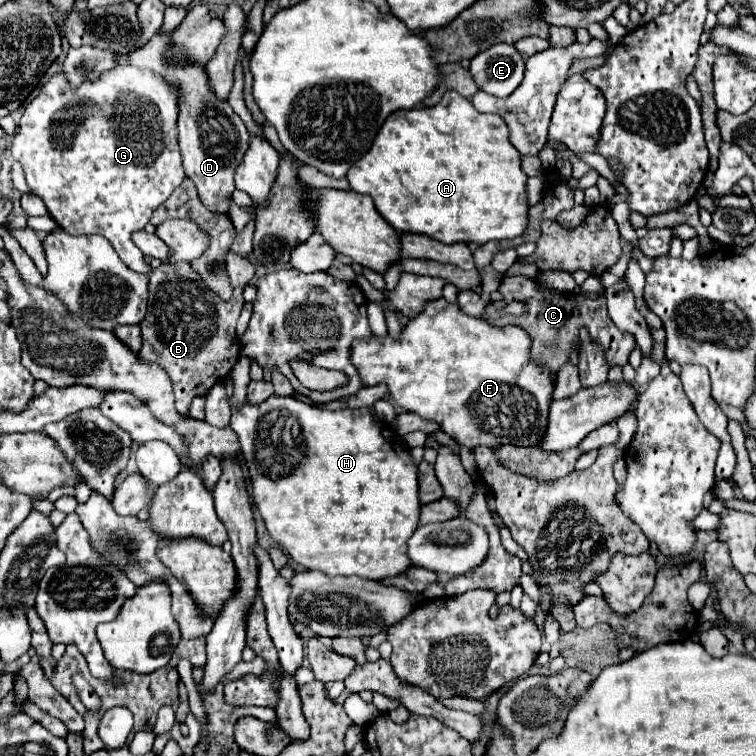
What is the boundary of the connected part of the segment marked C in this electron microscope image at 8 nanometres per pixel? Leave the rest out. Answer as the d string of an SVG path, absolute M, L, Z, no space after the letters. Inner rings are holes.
M515 275L515 277L503 277L501 285L499 285L499 293L503 295L503 301L497 303L489 303L487 311L483 315L485 321L489 321L489 325L507 325L507 323L515 323L521 329L525 329L531 337L531 349L529 349L529 357L541 365L547 367L553 375L557 375L557 371L569 361L569 353L571 351L579 351L581 349L581 341L579 341L579 329L587 327L591 339L603 347L605 351L605 359L609 367L625 367L629 363L629 353L635 349L635 341L633 335L619 331L609 313L607 313L607 301L605 297L585 297L583 303L577 301L577 295L569 295L569 293L561 293L561 291L551 291L551 289L541 289L539 283L535 279L523 277L523 275ZM513 299L521 299L527 303L527 313L521 317L497 317L497 309L501 309L503 305L507 305Z

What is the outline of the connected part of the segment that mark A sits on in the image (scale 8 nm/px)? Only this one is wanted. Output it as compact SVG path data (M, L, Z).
M447 91L443 95L443 99L433 105L433 107L415 107L409 111L397 111L391 113L385 121L385 125L379 129L369 153L365 153L365 157L361 161L357 161L357 165L353 165L347 173L347 179L351 183L351 189L357 193L365 193L373 197L373 203L377 207L377 211L381 213L381 217L399 233L423 233L431 239L437 239L441 243L477 243L477 245L485 245L491 239L513 239L519 237L527 225L529 225L529 203L527 203L527 175L521 169L521 155L519 151L511 145L509 141L509 129L505 125L505 121L497 115L485 115L475 111L473 103L467 101L465 97L461 97L459 93Z

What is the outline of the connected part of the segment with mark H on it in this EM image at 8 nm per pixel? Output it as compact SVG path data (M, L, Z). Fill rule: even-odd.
M271 395L259 405L245 403L231 415L231 427L239 437L245 465L251 473L253 501L265 521L271 539L303 569L321 571L327 577L357 575L381 581L407 571L405 543L417 529L417 465L397 439L383 437L373 413L363 409L325 411L295 397Z

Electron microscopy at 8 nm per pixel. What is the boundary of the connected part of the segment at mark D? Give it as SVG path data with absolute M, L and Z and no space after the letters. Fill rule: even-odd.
M159 29L149 39L143 49L137 49L126 55L119 56L117 65L134 66L139 69L153 69L155 73L163 75L171 85L177 85L177 129L179 129L179 147L183 157L183 169L185 175L195 183L201 201L213 209L215 213L227 215L227 201L235 189L233 173L239 165L245 147L249 143L249 131L239 119L239 115L231 109L227 101L221 101L209 85L209 75L205 69L205 63L195 61L165 61L165 53L169 51L169 41L175 31ZM201 121L201 123L199 123Z

